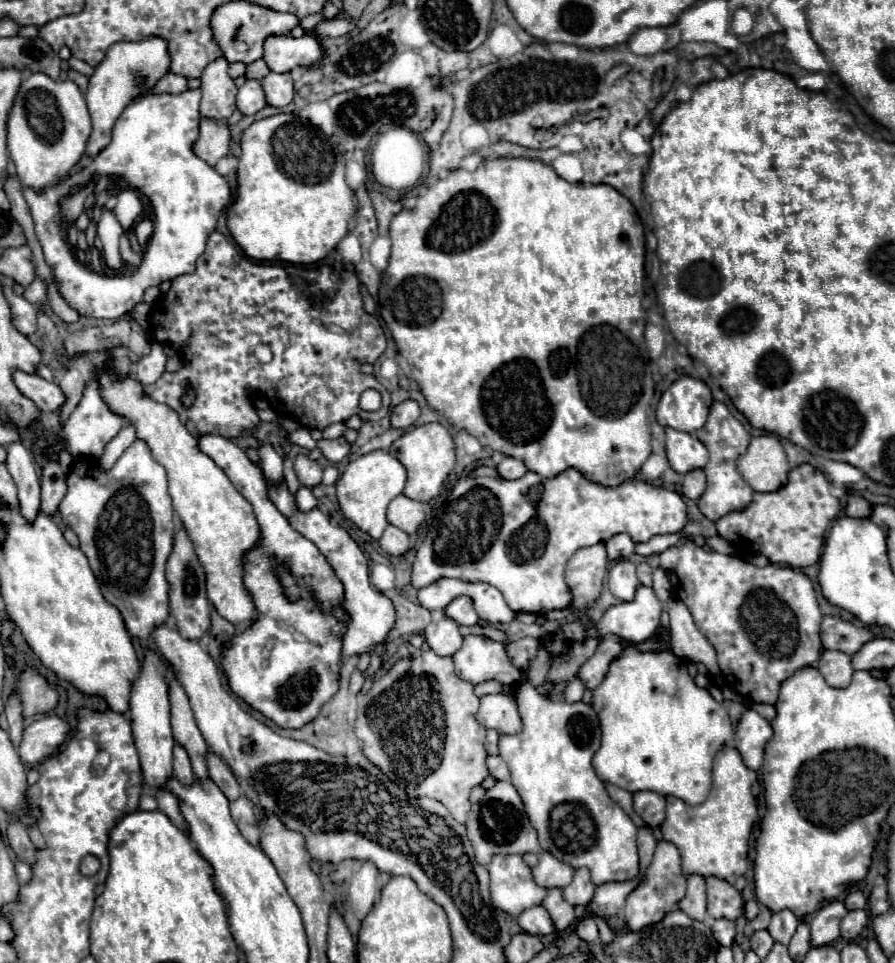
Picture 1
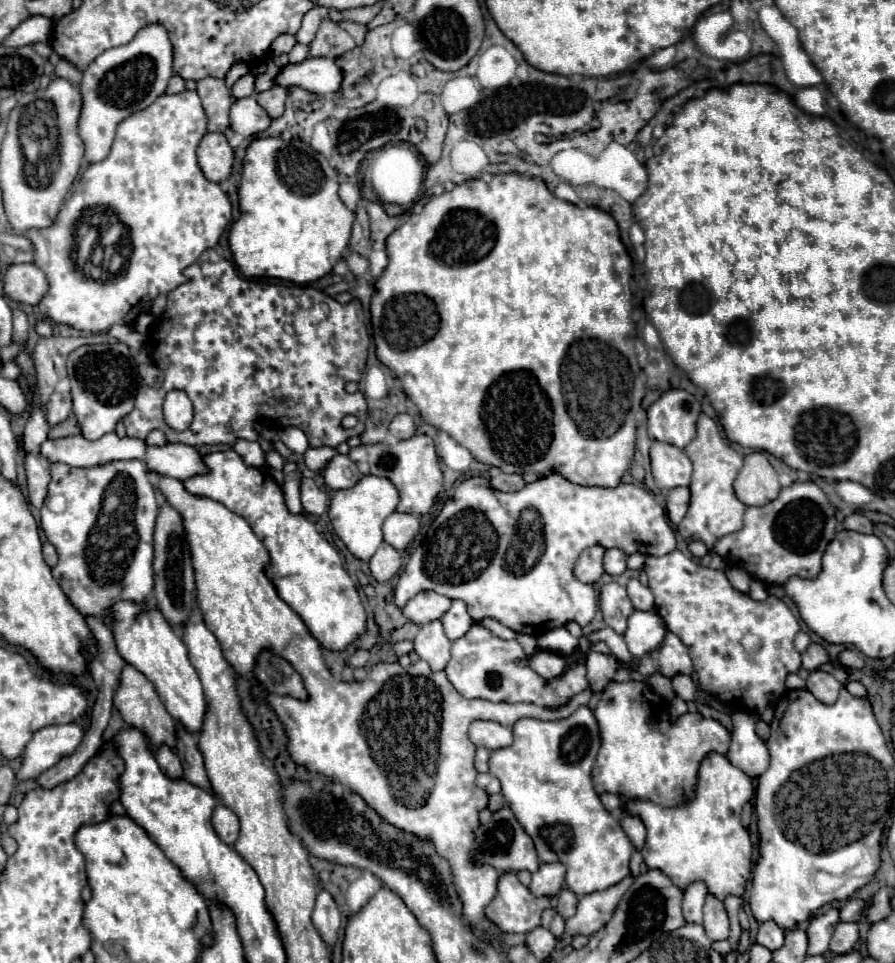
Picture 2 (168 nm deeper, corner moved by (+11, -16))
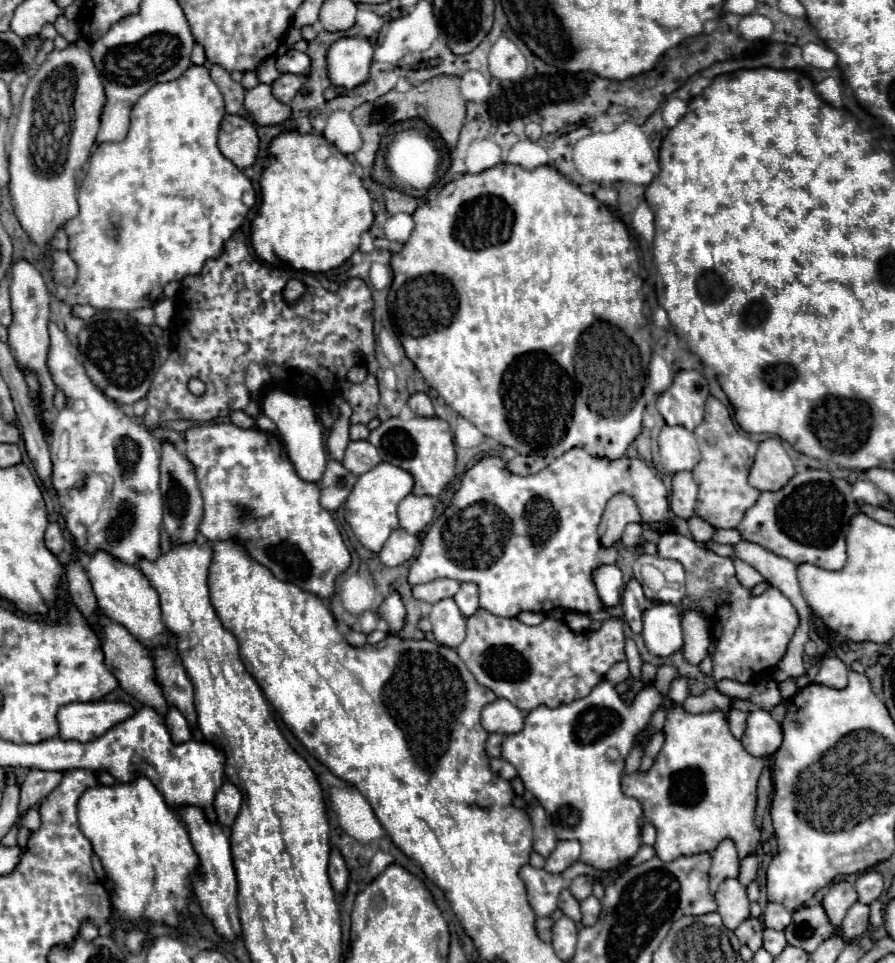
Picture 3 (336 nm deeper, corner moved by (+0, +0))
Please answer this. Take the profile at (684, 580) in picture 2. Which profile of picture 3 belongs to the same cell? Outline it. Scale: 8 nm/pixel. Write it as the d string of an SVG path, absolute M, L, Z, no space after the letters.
M663 534L659 540L659 556L679 560L687 574L685 608L695 608L713 622L723 620L723 638L713 652L713 678L751 682L773 668L785 654L791 636L799 626L799 614L777 588L769 586L763 594L751 596L747 588L735 578L735 568L729 558L717 556L707 546L697 544L681 534Z

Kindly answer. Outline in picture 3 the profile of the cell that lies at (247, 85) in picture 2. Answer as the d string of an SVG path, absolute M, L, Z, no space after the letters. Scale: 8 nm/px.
M275 56L263 60L263 62L257 66L257 76L259 76L259 82L265 82L265 84L273 84L273 82L281 76L281 72L279 72L277 66L275 66Z

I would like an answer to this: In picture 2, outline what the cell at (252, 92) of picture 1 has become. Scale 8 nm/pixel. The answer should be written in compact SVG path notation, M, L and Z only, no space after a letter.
M254 96L240 98L230 108L230 128L242 136L254 136L270 126L270 116L258 106Z

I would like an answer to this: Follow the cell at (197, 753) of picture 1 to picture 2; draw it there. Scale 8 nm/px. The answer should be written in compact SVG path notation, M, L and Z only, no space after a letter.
M130 664L124 666L124 670L122 670L120 686L118 686L116 694L114 694L114 706L122 712L124 720L130 726L136 726L138 730L146 732L146 736L150 738L150 742L156 748L166 744L166 746L172 748L172 752L176 752L176 722L174 722L174 718L166 712L154 684L150 684L150 680L146 680L146 676L142 676L142 672L132 668Z

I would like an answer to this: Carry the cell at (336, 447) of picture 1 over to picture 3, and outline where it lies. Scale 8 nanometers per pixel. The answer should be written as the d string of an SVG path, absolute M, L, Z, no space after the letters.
M367 440L349 442L347 452L345 452L345 458L343 458L343 466L349 472L353 472L355 476L361 476L361 474L369 472L379 462L381 462L381 456L379 456L377 448L373 444L369 444Z

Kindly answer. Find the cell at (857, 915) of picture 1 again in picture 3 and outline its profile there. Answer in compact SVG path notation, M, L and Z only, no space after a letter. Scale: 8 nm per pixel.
M855 902L849 908L849 912L841 924L841 936L847 940L855 940L855 938L863 936L867 932L867 928L869 928L869 906Z

